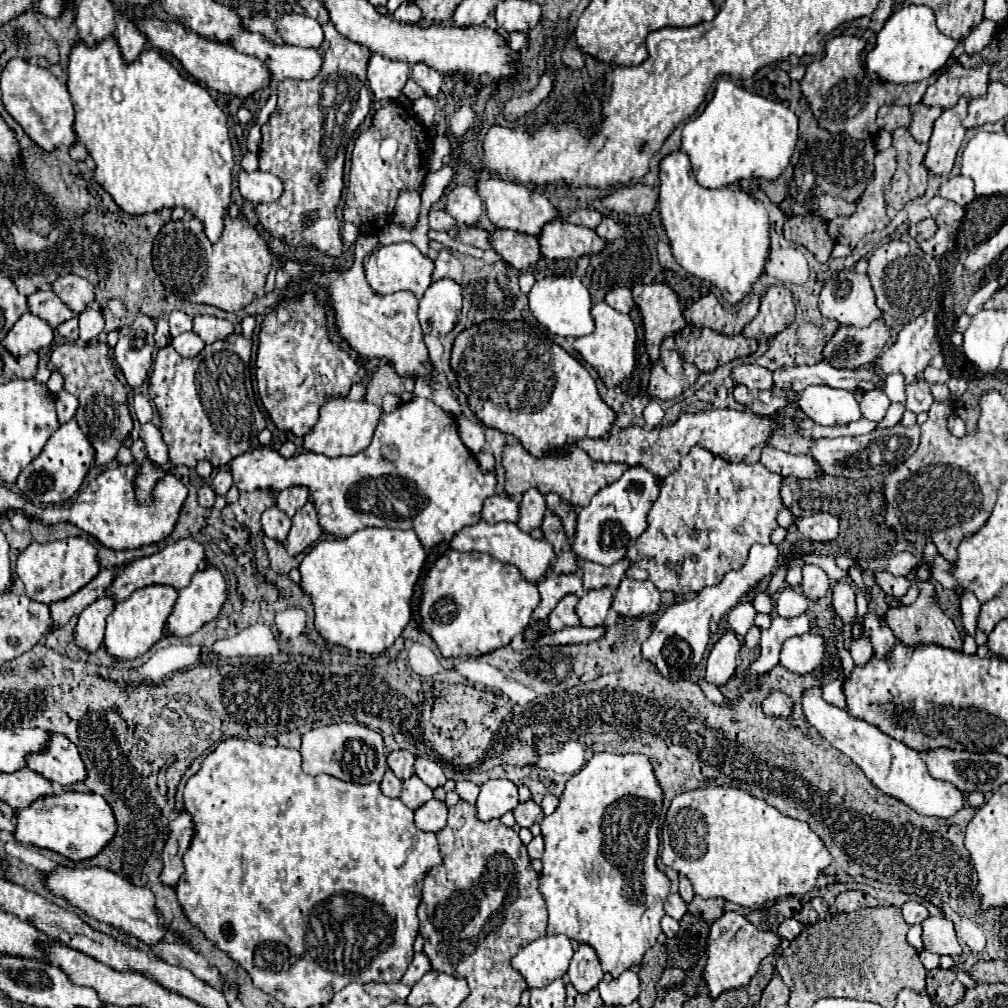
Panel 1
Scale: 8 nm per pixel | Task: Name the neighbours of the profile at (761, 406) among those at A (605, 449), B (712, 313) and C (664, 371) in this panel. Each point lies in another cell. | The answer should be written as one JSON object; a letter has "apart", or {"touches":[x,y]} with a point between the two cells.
{"A":{"touches":[762,416]},"B":"apart","C":"apart"}

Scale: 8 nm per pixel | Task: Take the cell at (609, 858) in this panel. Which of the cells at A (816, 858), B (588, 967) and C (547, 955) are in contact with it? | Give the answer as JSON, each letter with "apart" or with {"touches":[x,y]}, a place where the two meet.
{"A":{"touches":[659,845]},"B":{"touches":[596,954]},"C":{"touches":[559,933]}}

